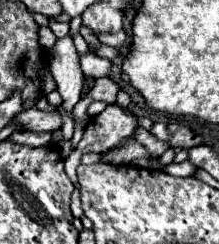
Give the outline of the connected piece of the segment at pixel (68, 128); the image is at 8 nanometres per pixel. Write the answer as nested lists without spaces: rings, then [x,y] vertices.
[[[59,105],[57,109],[63,119],[63,126],[61,129],[63,133],[63,140],[70,140],[74,133],[74,122],[66,115],[62,105]]]

